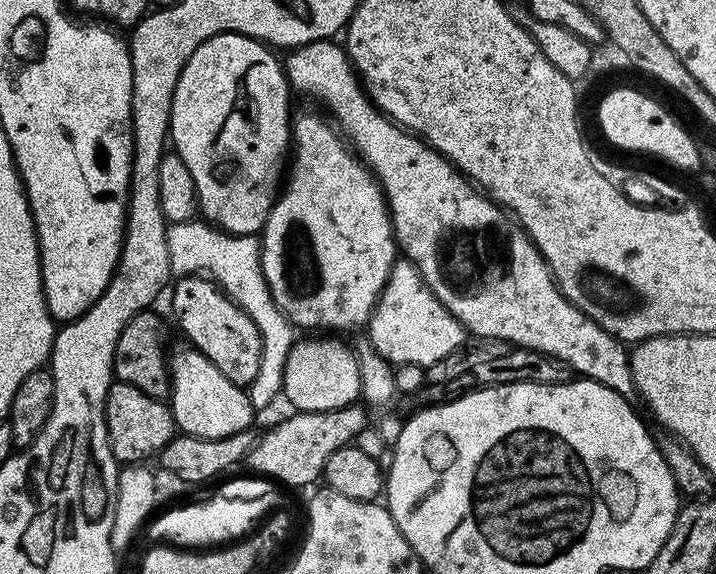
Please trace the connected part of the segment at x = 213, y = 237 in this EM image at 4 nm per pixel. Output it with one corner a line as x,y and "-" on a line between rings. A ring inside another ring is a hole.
193,218
186,222
169,224
168,245
170,266
177,277
207,274
241,310
250,314
254,326
258,326
260,337
264,339
264,356
260,360
258,374
247,393
252,400
253,409
260,410
266,407
276,395
281,395
287,354
294,343
294,326
276,305
262,274
261,241
256,236
234,236
231,232
224,232
203,219

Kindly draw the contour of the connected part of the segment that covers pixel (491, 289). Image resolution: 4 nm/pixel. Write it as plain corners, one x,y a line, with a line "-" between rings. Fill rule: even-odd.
332,38
315,40
291,49
287,53
288,60
283,61
284,74
295,91
297,88
313,96
325,108
323,111
338,125
355,155
379,180
384,189
384,199
388,202
392,233
396,236
399,251
419,270
425,286
438,302
473,336
502,339
511,346
553,356
571,368
573,373
596,380
619,396
631,397
636,387
632,381
629,349
563,296
534,242
523,228
513,223
501,205
485,195
467,176
463,176
441,152
435,152
419,136
388,119
372,103
362,89
347,51
341,45
339,48
336,42

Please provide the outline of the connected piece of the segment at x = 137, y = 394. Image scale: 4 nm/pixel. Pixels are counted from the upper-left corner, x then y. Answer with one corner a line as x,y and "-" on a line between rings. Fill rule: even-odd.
114,382
110,386
104,413
106,414
106,426
108,427
108,437
110,438
110,450
114,454
116,461
124,466
136,466
141,462
148,462
151,456
153,459
178,432
176,419
172,416
171,407
164,400
150,398
150,394
142,394
142,390
138,390
129,384

